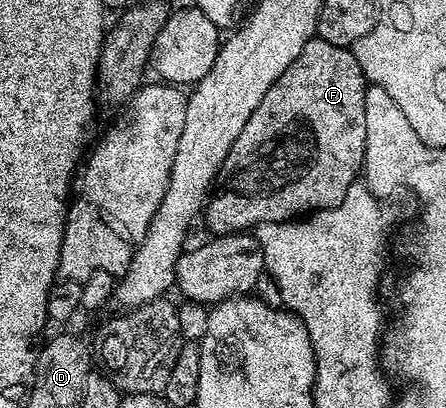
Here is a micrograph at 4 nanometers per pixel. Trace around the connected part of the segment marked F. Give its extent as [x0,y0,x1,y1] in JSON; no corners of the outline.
[204,37,368,235]

